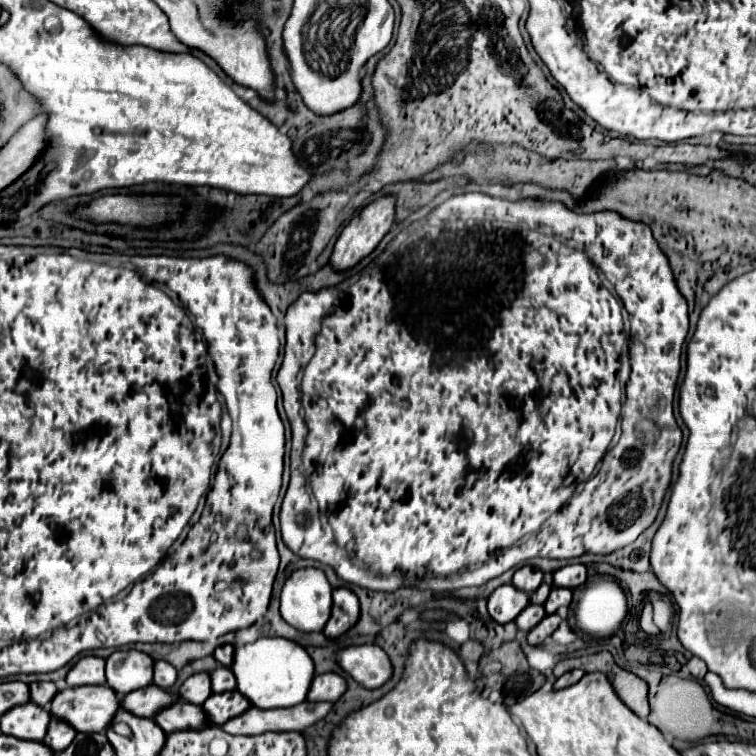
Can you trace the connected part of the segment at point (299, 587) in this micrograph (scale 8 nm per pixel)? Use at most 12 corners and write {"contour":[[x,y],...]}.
{"contour":[[321,569],[293,571],[281,617],[299,631],[323,631],[333,587]]}

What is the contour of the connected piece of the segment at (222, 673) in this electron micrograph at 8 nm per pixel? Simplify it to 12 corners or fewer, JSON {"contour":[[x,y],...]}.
{"contour":[[229,667],[209,673],[211,691],[225,693],[235,689],[235,675]]}

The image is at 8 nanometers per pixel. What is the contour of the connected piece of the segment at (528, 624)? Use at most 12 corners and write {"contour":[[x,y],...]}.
{"contour":[[527,605],[515,619],[521,631],[531,631],[547,613],[543,605]]}

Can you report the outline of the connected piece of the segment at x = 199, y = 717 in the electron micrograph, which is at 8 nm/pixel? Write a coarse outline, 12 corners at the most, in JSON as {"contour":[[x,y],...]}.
{"contour":[[183,701],[161,709],[153,721],[165,733],[207,725],[199,705]]}

